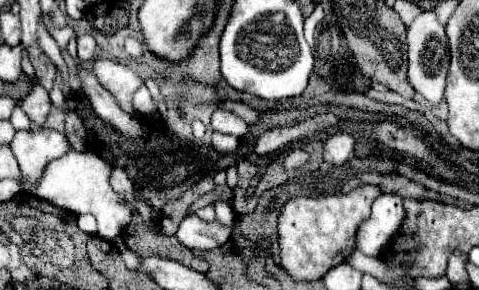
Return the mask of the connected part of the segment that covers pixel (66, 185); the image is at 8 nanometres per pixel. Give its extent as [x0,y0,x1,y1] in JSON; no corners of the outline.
[31,151,137,241]

